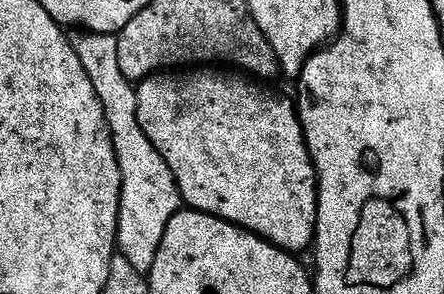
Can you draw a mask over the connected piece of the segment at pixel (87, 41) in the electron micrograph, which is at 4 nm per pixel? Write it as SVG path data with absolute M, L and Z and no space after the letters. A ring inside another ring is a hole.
M74 30L69 37L72 50L76 50L76 58L80 58L84 70L88 70L88 78L92 78L92 86L96 86L96 98L100 98L100 106L104 106L112 134L116 162L120 162L122 193L116 252L132 265L132 270L148 274L152 270L152 262L156 262L156 250L160 250L160 242L164 242L164 230L168 230L168 222L172 222L172 218L180 211L182 196L172 170L168 170L168 162L160 158L160 150L148 142L148 134L144 134L140 126L136 110L138 89L120 71L117 35Z

